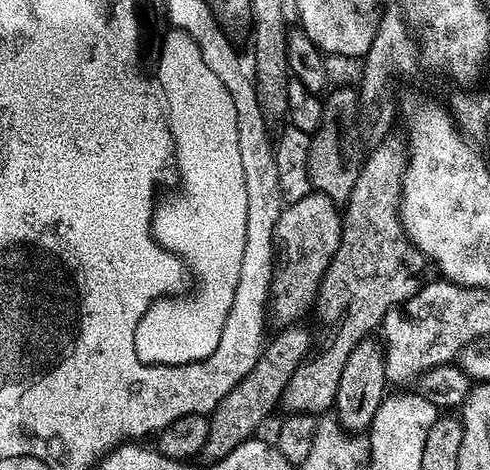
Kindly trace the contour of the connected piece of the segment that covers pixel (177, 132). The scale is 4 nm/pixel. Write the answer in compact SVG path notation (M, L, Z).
M169 28L166 32L161 42L161 55L157 58L157 78L161 81L160 93L167 107L169 130L173 133L175 167L181 173L181 191L156 203L153 238L162 250L180 259L197 281L197 287L190 294L178 293L176 296L159 298L149 309L149 359L145 362L149 366L172 368L188 362L202 362L211 356L211 352L215 352L219 336L223 336L223 324L227 324L227 316L235 300L247 240L247 180L243 156L239 152L235 100L220 76L211 72L207 60L203 60L199 44L187 31Z

